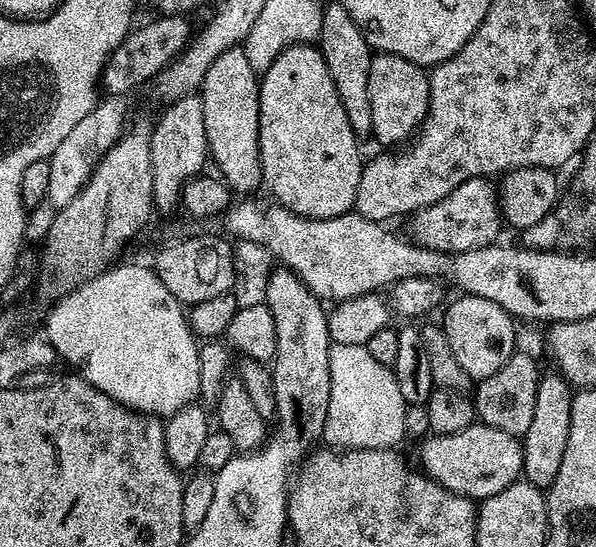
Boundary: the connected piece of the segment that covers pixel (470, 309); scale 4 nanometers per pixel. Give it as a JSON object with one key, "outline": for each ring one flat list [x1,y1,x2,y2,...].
{"outline":[[470,295,456,296,456,301,451,306,446,306,447,314,441,319,441,326,448,336,449,346,457,357,457,362,468,372,476,382,481,382,486,377,491,377,509,358,515,354,515,325,510,313,507,313,497,303,489,299,472,297]]}

